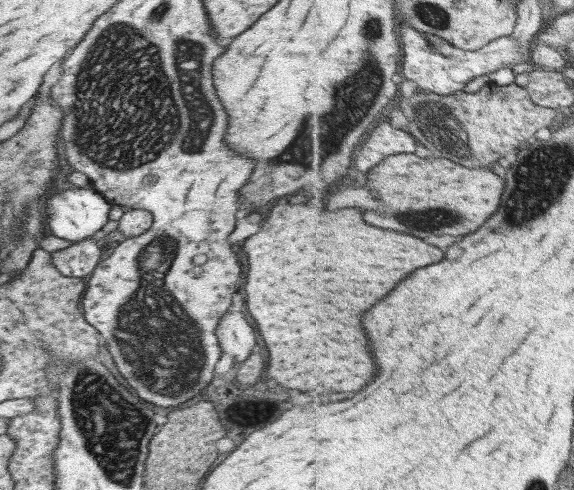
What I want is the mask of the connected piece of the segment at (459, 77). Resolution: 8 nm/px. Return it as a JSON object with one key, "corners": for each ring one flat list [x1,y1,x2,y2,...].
{"corners":[[402,23,399,31,404,49,403,75,407,80,416,81,425,93,453,95,463,92,476,77,489,76,508,65,527,62,522,56,520,41,515,36,500,37,481,49,465,50,442,37,423,33,405,23]]}

